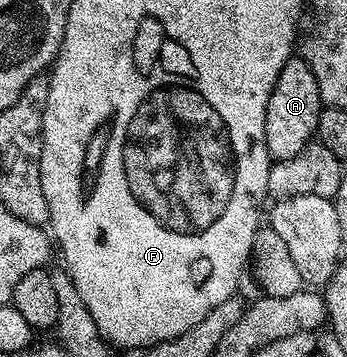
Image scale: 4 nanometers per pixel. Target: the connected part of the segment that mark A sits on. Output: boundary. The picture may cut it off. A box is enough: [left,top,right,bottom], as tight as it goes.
[265,55,322,161]

